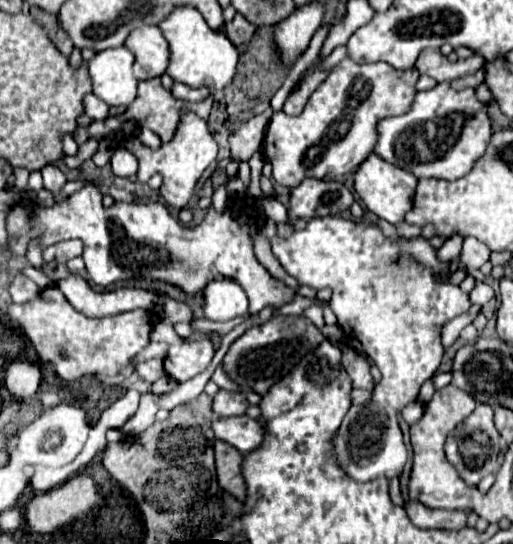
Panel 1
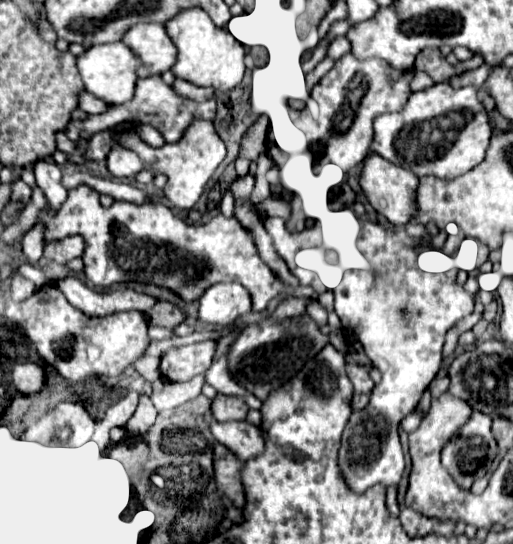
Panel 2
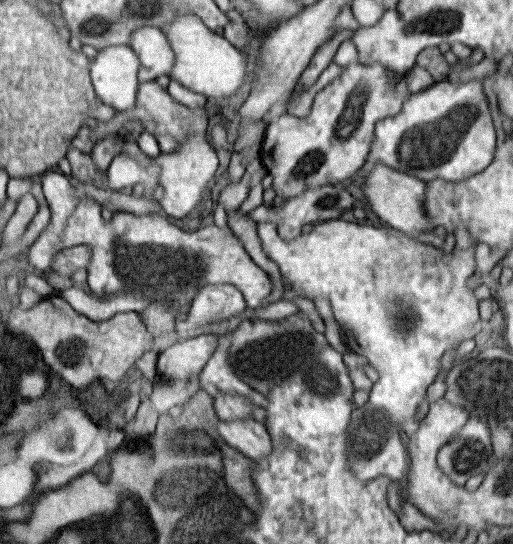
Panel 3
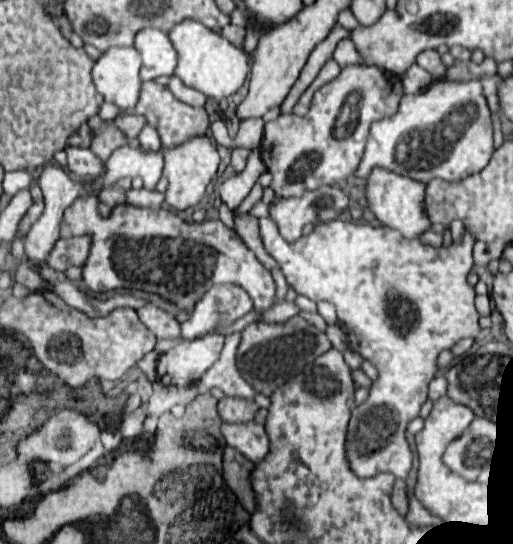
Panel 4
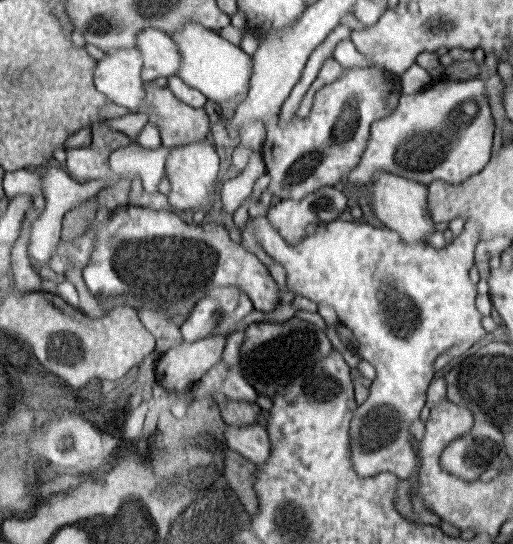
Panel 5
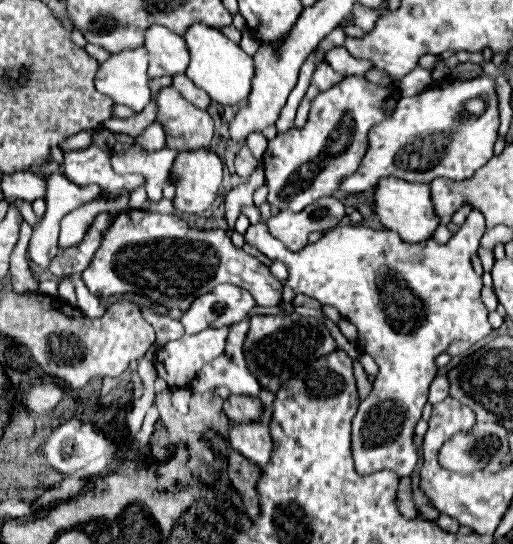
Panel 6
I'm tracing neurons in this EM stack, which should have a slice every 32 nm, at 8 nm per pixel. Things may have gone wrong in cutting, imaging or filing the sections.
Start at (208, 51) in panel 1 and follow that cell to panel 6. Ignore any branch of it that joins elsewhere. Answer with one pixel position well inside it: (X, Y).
(224, 69)

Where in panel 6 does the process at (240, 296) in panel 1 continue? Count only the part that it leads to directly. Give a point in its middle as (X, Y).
(229, 303)

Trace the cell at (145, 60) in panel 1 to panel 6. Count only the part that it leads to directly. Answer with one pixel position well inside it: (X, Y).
(169, 56)

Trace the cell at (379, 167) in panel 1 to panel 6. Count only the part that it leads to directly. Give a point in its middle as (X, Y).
(404, 206)

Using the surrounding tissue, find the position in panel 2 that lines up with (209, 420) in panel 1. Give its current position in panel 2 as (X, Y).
(205, 420)

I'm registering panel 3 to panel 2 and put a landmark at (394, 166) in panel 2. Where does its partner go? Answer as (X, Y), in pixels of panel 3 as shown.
(397, 171)

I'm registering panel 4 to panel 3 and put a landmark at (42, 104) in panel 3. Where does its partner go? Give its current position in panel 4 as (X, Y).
(41, 101)

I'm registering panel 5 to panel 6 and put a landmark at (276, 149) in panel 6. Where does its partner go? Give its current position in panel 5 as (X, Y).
(278, 140)

